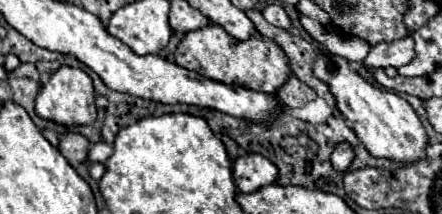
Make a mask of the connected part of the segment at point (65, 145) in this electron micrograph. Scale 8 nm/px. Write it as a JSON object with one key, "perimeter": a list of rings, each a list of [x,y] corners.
{"perimeter":[[[65,132],[59,136],[59,152],[67,158],[71,166],[85,162],[89,150],[89,140],[79,132]]]}

